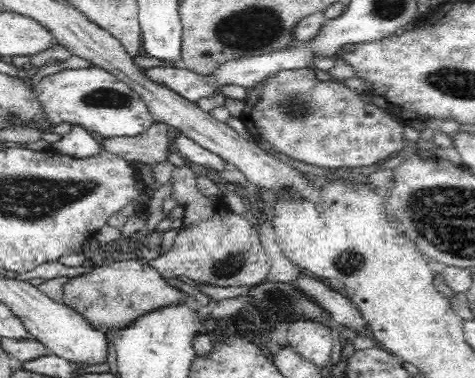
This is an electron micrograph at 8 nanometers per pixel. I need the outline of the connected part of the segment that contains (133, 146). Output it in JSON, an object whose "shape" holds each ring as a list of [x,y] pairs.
{"shape":[[[158,121],[147,132],[136,137],[103,136],[103,138],[93,141],[95,141],[99,150],[115,154],[123,158],[128,164],[150,166],[166,161],[165,153],[168,150],[167,130],[169,130],[169,125]]]}

